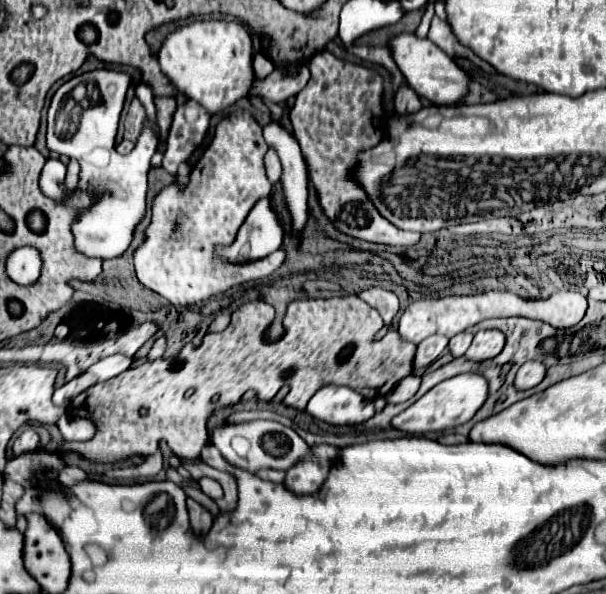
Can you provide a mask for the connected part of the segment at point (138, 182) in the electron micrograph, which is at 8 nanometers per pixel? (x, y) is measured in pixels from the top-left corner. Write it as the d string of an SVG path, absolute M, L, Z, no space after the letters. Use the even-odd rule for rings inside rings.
M105 68L73 76L63 86L59 86L47 112L47 148L61 156L75 158L81 164L79 184L75 190L98 194L96 203L81 212L73 223L75 250L89 258L109 260L127 250L133 238L133 230L145 214L148 173L159 140L155 137L153 125L146 120L132 152L128 155L115 152L119 114L123 110L125 90L129 84L129 74ZM75 86L83 88L83 92L77 96L73 94ZM69 104L77 104L73 116L69 116Z

